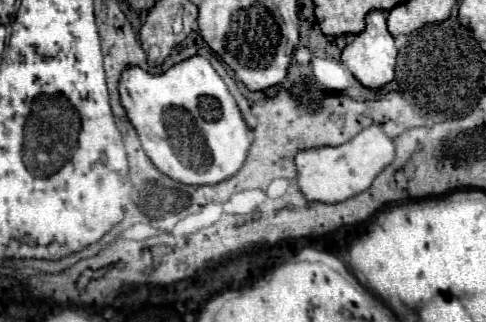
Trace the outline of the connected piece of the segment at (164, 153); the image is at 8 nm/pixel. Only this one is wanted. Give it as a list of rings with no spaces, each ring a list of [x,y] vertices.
[[[192,56],[162,74],[148,74],[146,70],[132,66],[132,70],[124,70],[124,78],[120,78],[118,90],[120,102],[140,136],[144,152],[168,178],[186,186],[206,186],[232,178],[244,166],[252,142],[250,128],[224,80],[206,58]]]

